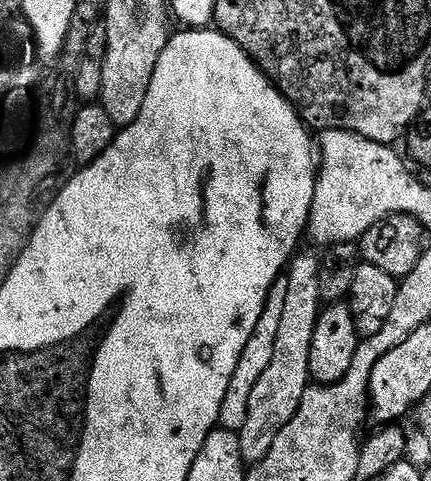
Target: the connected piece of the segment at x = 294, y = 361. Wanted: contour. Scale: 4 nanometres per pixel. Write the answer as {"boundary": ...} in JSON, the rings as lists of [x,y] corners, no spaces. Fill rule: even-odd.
{"boundary":[[[297,252],[286,269],[288,286],[286,304],[282,310],[282,320],[278,326],[278,340],[274,343],[274,359],[270,367],[262,374],[262,379],[254,386],[250,395],[250,407],[246,411],[246,423],[238,430],[242,459],[246,463],[255,463],[266,459],[266,451],[274,447],[278,431],[294,419],[298,403],[310,384],[310,343],[314,339],[314,327],[322,312],[320,295],[320,274],[322,261],[312,253]]]}

